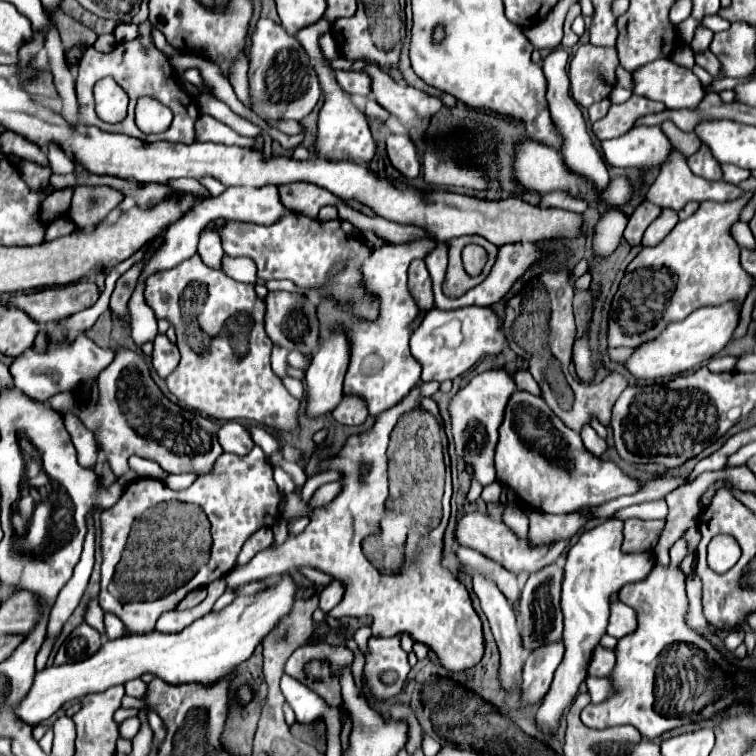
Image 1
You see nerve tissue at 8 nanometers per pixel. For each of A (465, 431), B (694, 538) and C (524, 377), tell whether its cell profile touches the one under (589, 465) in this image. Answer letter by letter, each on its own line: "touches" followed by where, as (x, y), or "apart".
A: touches (498, 435)
B: apart
C: touches (528, 391)

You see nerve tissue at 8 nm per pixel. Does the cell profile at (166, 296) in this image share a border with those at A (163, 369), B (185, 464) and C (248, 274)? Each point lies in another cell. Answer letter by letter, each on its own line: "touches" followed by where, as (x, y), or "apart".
A: touches (178, 361)
B: touches (199, 412)
C: touches (236, 279)

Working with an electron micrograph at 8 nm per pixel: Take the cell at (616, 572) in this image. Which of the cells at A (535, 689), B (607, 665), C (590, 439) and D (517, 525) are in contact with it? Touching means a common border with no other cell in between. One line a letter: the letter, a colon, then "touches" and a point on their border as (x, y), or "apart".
A: touches (557, 668)
B: touches (591, 659)
C: apart
D: apart

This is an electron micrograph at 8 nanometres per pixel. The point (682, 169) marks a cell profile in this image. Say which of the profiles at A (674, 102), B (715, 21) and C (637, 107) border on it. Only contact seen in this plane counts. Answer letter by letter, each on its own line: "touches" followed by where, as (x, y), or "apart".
A: apart
B: apart
C: apart

